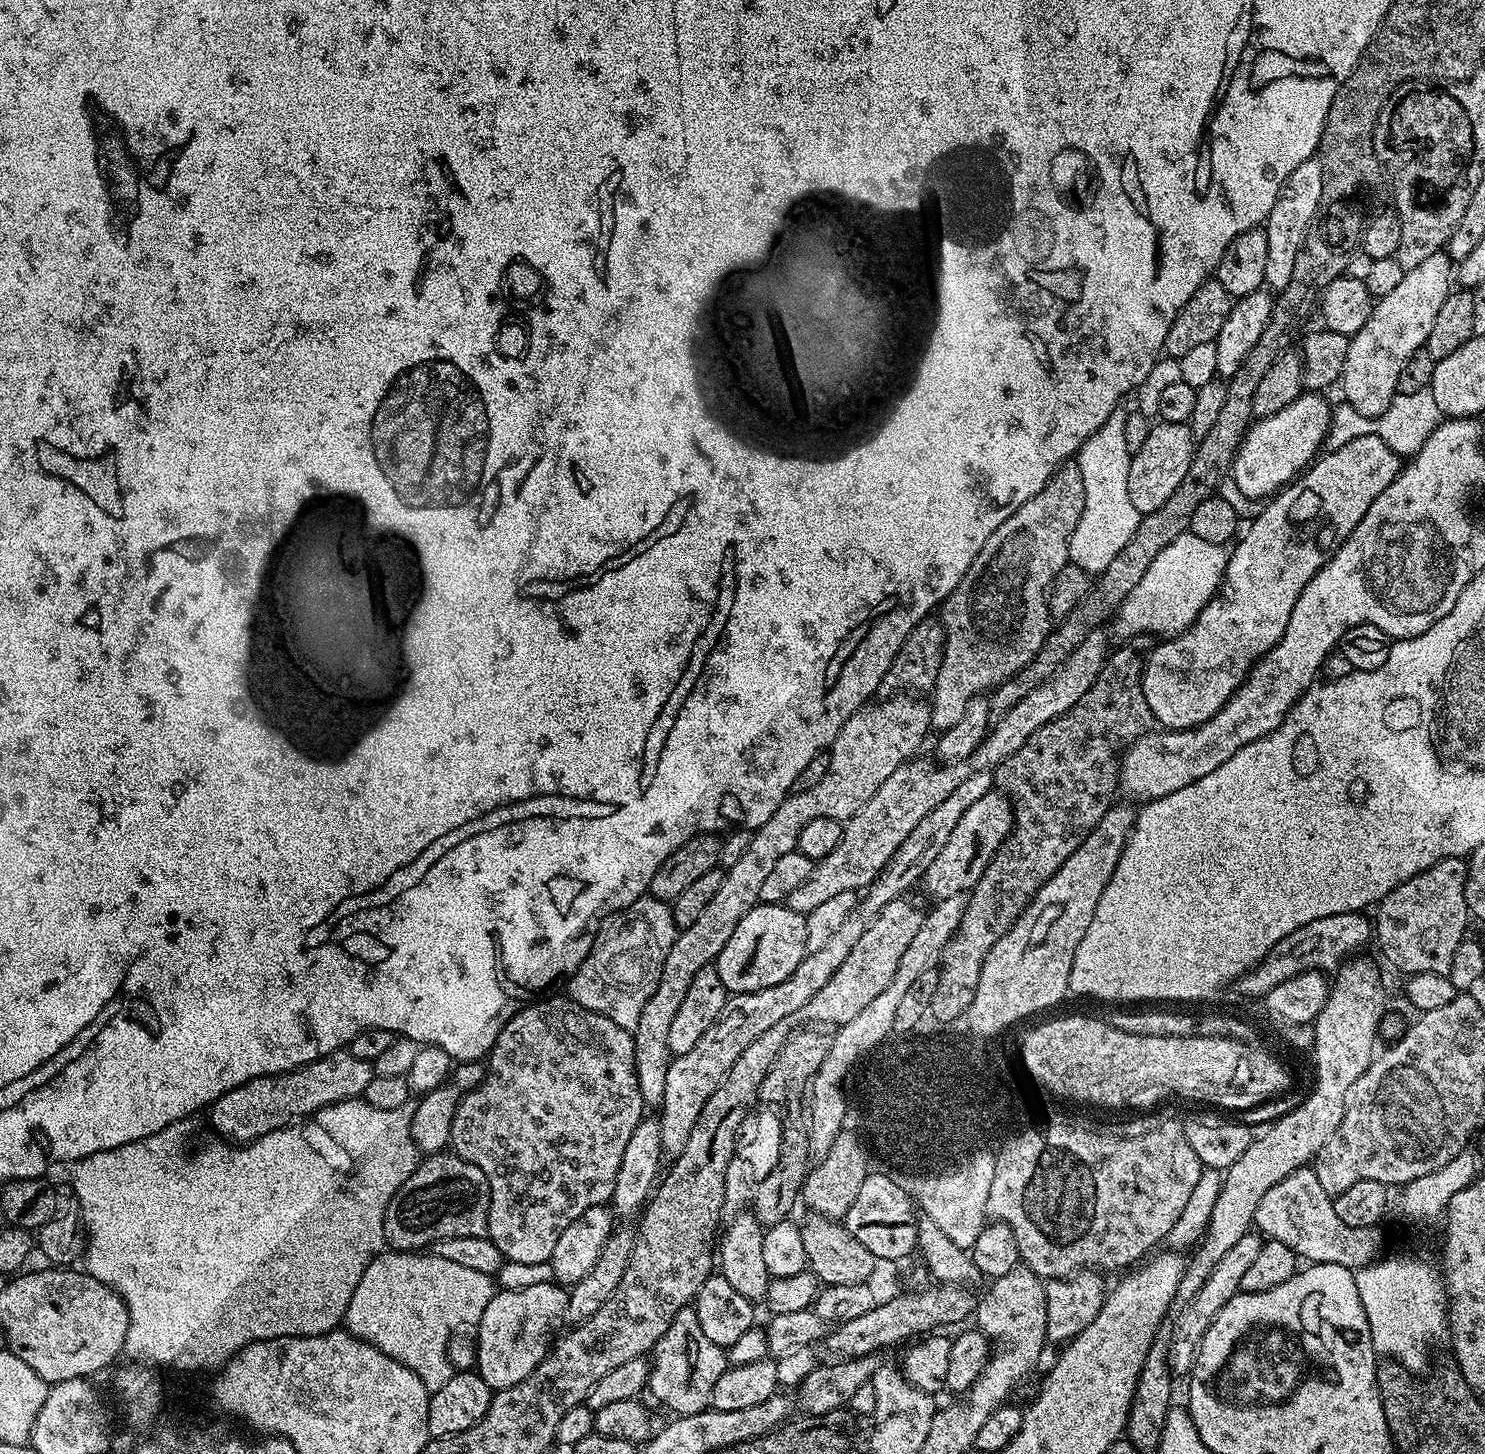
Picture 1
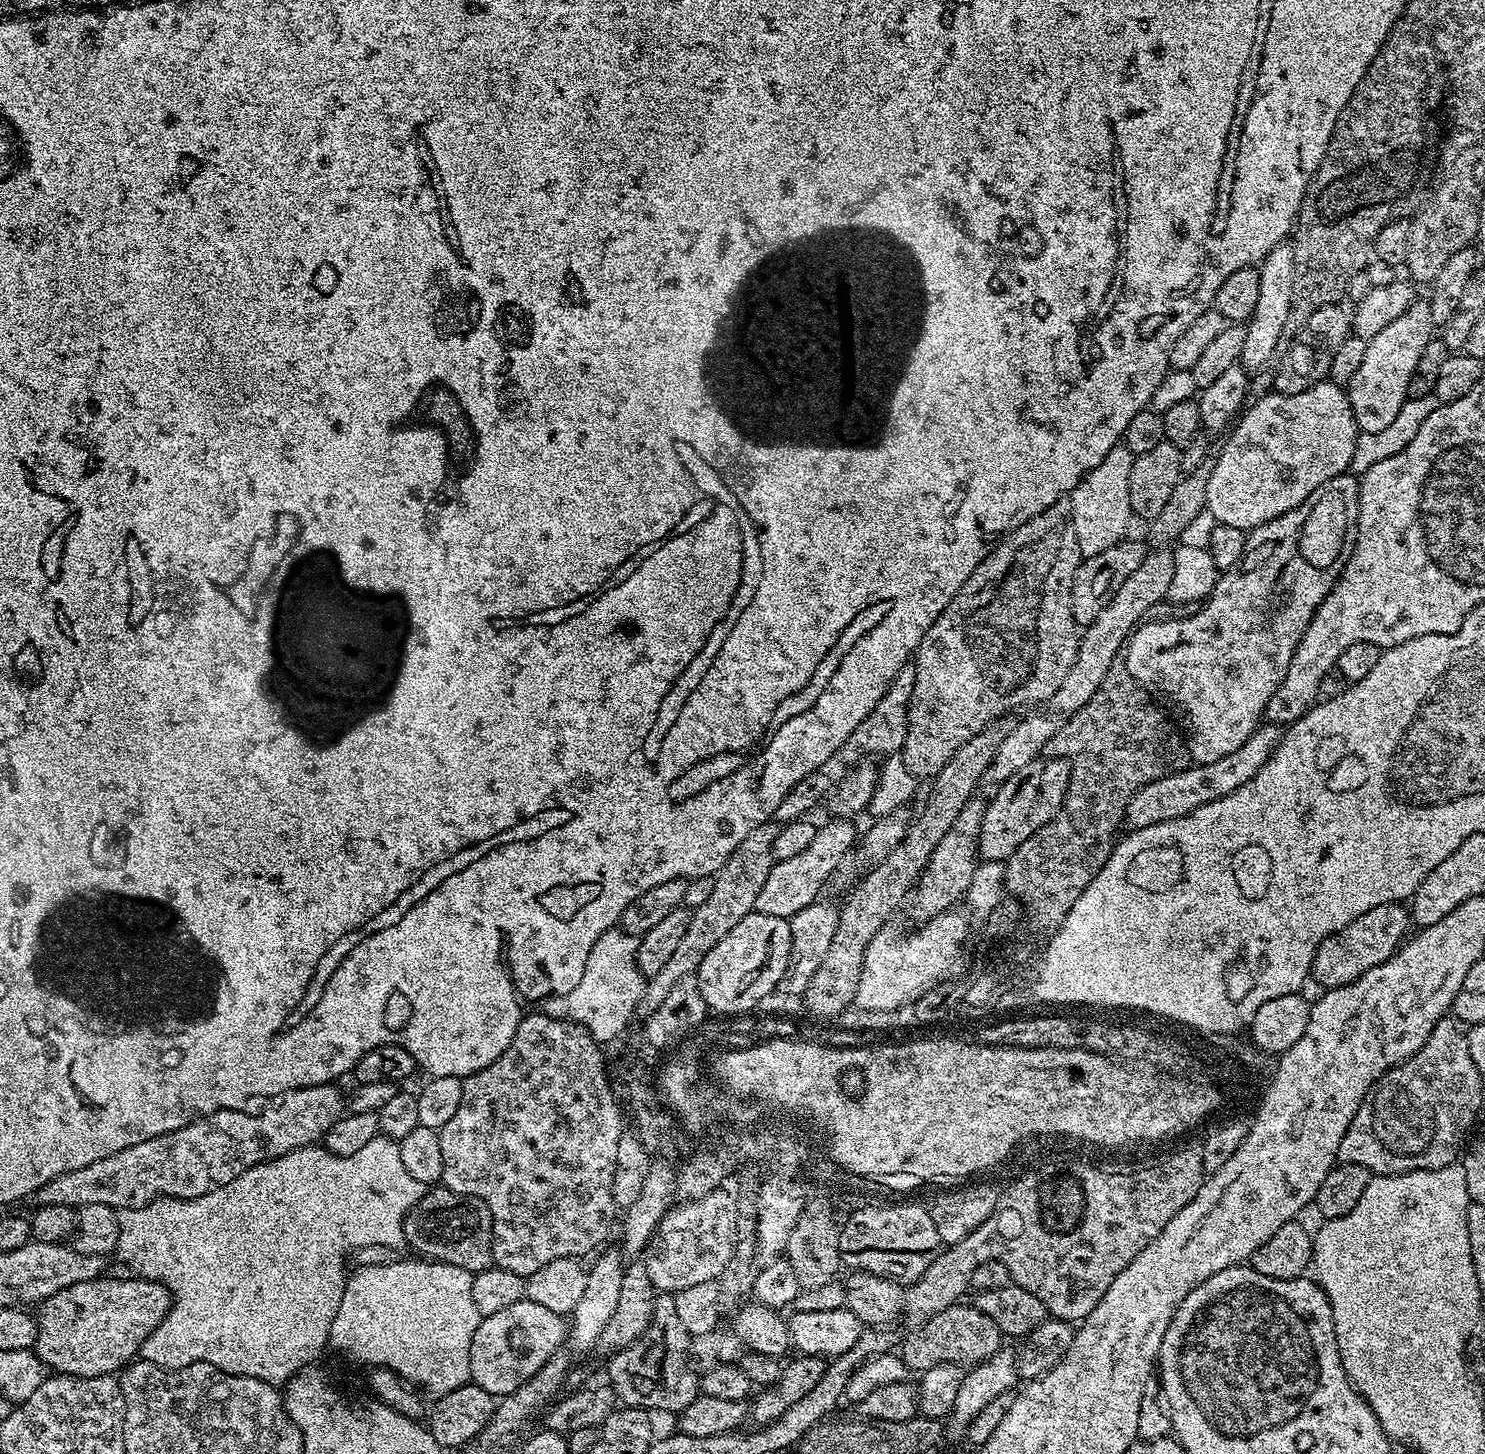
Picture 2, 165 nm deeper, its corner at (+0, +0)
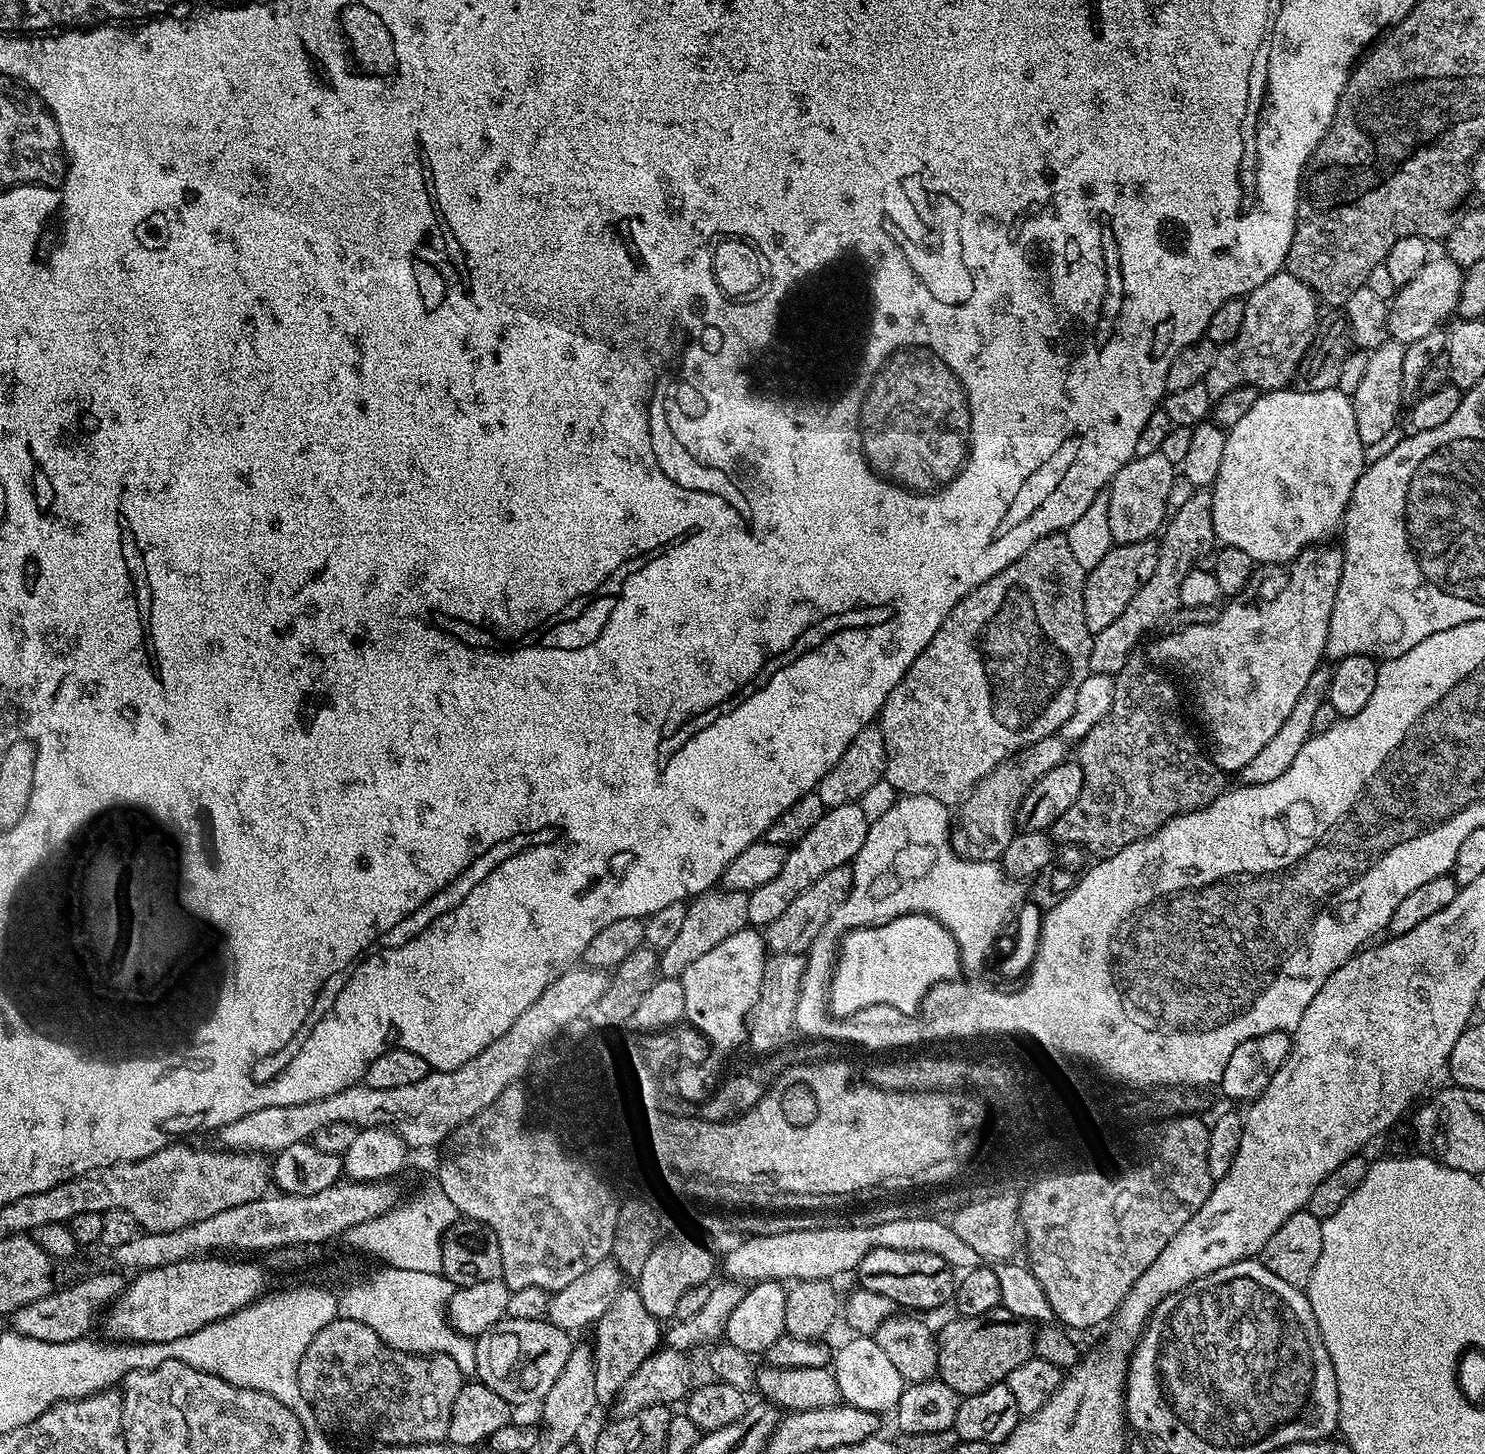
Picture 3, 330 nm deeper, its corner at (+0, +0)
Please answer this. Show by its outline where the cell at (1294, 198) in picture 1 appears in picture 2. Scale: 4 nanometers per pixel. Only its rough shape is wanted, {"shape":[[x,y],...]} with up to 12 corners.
{"shape":[[1287,243],[1259,265],[1258,306],[1239,363],[1260,370],[1281,347],[1294,294]]}

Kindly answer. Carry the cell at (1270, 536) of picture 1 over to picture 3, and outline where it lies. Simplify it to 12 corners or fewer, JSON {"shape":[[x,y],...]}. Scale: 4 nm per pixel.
{"shape":[[1343,547],[1257,567],[1147,659],[1192,696],[1225,774],[1321,667]]}

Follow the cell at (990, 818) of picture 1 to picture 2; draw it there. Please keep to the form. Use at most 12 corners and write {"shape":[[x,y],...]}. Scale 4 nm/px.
{"shape":[[1048,754],[993,791],[981,861],[1008,856],[1058,814],[1072,765]]}

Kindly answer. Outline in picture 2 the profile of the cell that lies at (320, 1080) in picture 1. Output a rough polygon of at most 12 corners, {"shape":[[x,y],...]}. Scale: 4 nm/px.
{"shape":[[335,1083],[219,1108],[82,1170],[37,1205],[193,1200],[346,1112]]}

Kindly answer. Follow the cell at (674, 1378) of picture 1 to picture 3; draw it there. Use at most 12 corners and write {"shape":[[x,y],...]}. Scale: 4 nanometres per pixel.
{"shape":[[621,1288],[594,1326],[594,1394],[611,1405],[661,1347],[658,1317]]}

